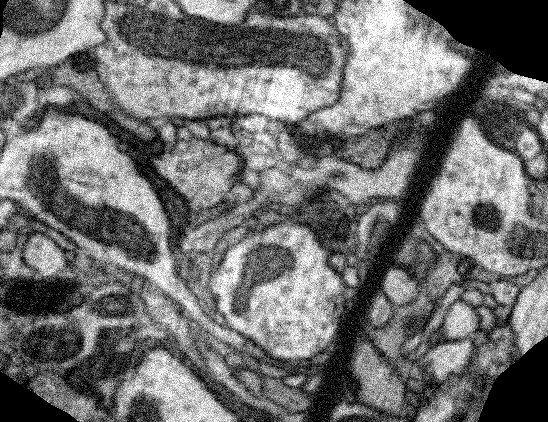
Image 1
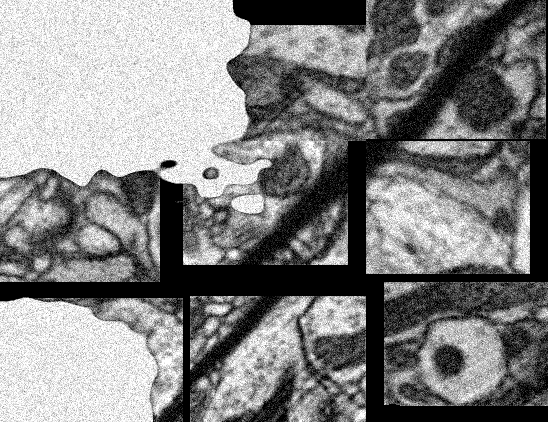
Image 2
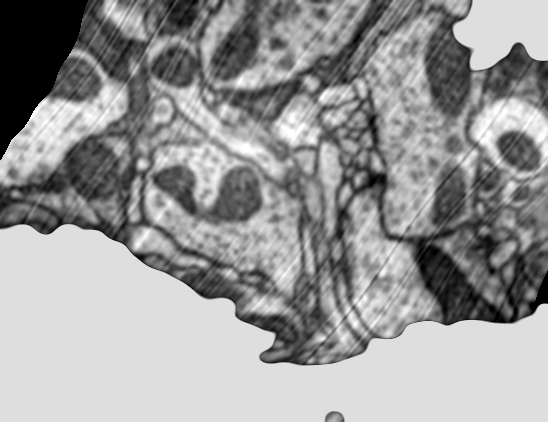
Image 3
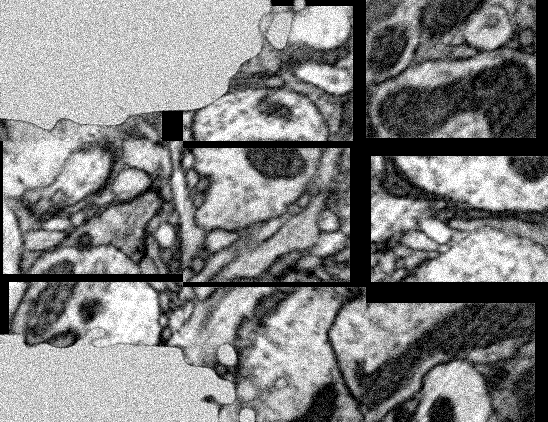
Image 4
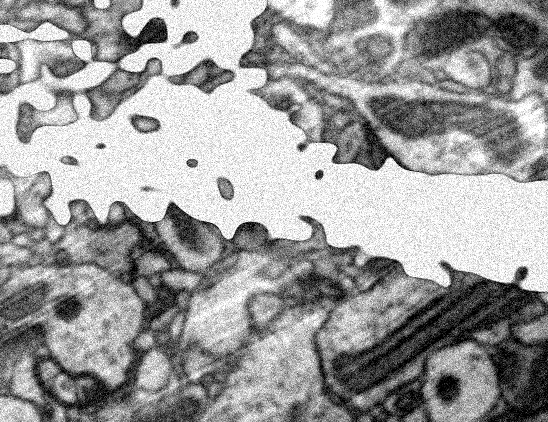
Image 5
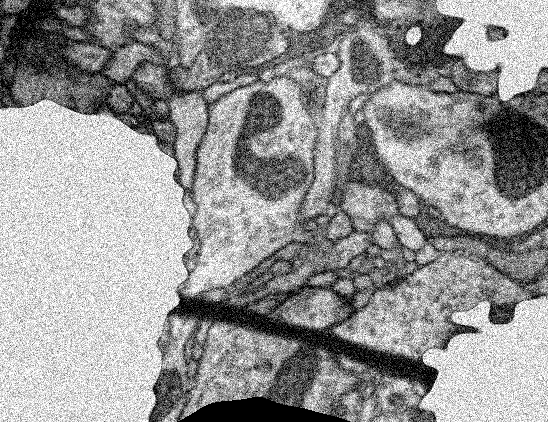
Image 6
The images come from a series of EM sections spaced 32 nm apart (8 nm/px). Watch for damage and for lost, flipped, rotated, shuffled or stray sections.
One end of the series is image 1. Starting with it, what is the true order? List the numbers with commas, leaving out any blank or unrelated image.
1, 5, 2, 4, 3, 6

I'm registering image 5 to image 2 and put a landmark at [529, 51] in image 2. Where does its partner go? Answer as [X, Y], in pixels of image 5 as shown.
[537, 83]

